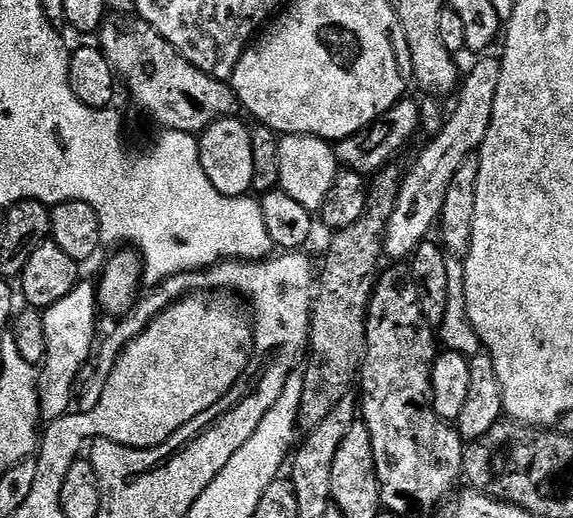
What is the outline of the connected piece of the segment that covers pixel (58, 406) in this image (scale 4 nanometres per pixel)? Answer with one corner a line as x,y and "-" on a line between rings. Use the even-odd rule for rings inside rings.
80,281
57,305
43,311
45,321
45,341
47,356
38,368
39,376
39,414
44,420
60,419
68,414
71,407
71,386
87,358
93,355
95,341
95,311
97,312
97,287
94,282
-
91,346
92,349
91,349

